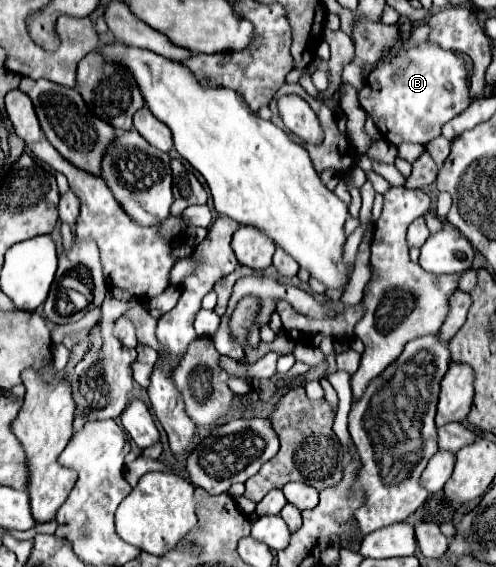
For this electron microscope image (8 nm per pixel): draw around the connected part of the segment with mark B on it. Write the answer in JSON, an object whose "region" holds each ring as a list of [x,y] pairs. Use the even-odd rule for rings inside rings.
{"region":[[[430,42],[398,54],[388,64],[380,64],[368,74],[366,82],[368,88],[358,92],[360,106],[374,120],[382,138],[392,146],[400,146],[402,142],[428,144],[440,136],[446,122],[462,114],[470,104],[464,60]]]}

